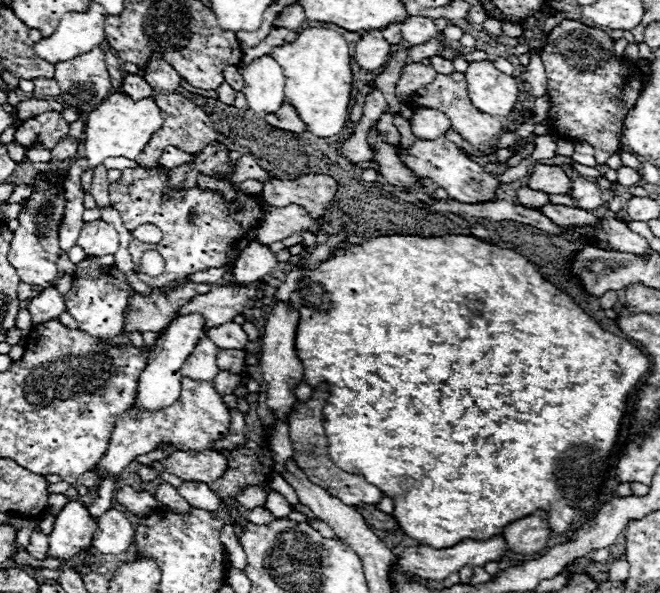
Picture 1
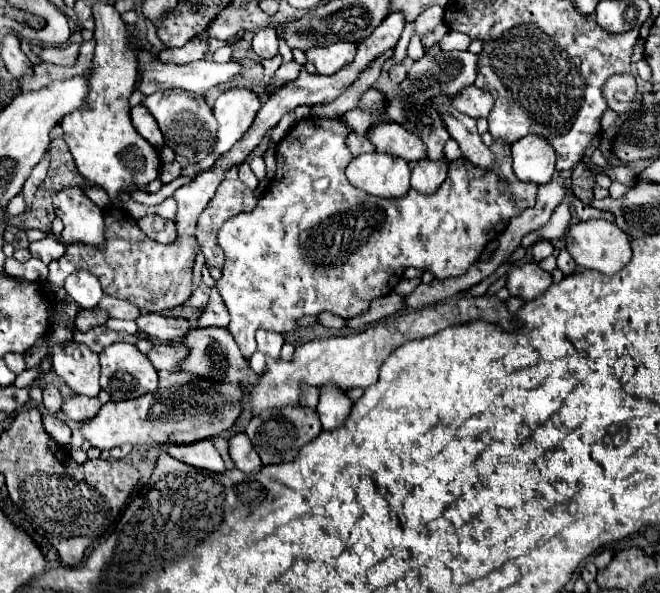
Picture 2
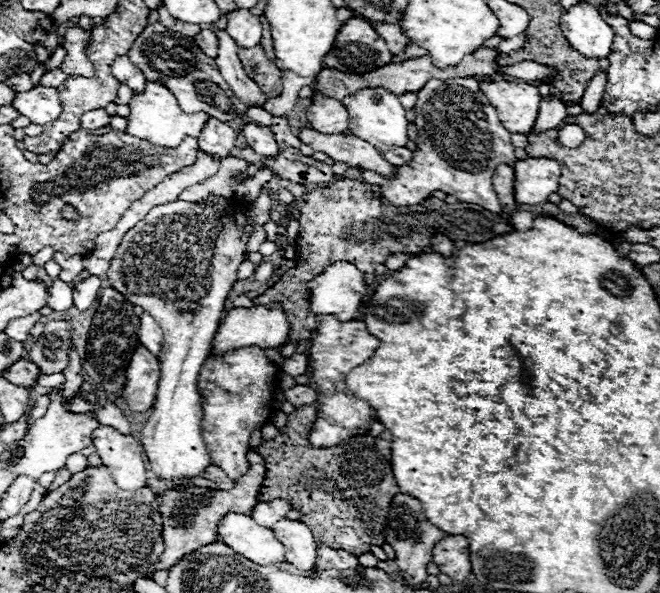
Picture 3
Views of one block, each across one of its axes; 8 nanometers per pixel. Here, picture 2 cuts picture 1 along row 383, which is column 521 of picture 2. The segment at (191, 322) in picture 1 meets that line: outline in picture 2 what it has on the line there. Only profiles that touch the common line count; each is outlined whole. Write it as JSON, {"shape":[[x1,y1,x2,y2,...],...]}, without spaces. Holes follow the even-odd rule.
{"shape":[[534,134,520,138,512,144,512,160,514,160,514,174,518,180,546,184,552,180,556,154,544,138,536,138]]}

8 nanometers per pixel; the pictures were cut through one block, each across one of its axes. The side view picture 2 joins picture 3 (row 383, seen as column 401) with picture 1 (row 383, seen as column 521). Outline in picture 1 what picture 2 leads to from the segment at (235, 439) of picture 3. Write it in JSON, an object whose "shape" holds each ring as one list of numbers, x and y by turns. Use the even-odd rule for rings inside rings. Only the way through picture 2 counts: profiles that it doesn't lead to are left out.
{"shape":[[182,378,180,396,170,408,160,408,158,412,142,412,138,406,132,406,130,410,122,412,112,432,110,448,96,468,102,474,102,478,106,478,108,472,112,474,122,472,122,468,126,468,136,456,148,454,156,450,160,444,174,446,176,450,182,452,212,450,212,442,226,438,230,432,230,410,224,404,222,396,212,386,214,386,212,382]]}

